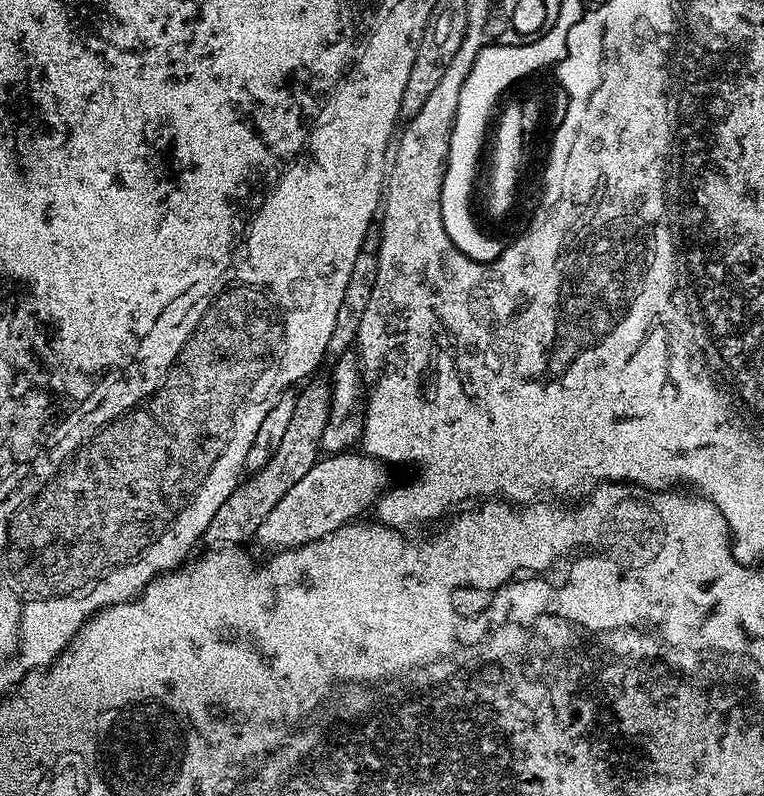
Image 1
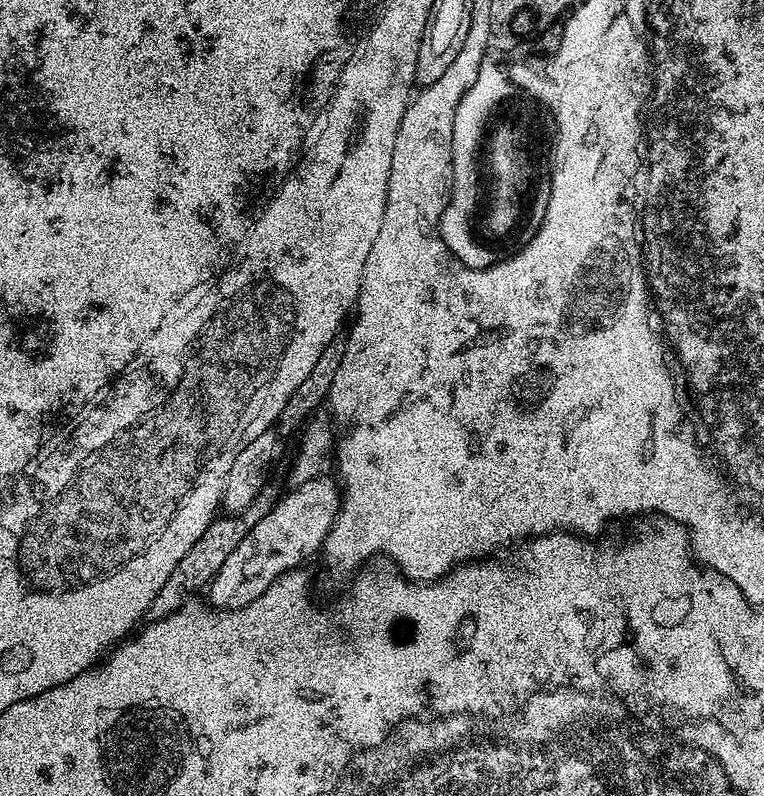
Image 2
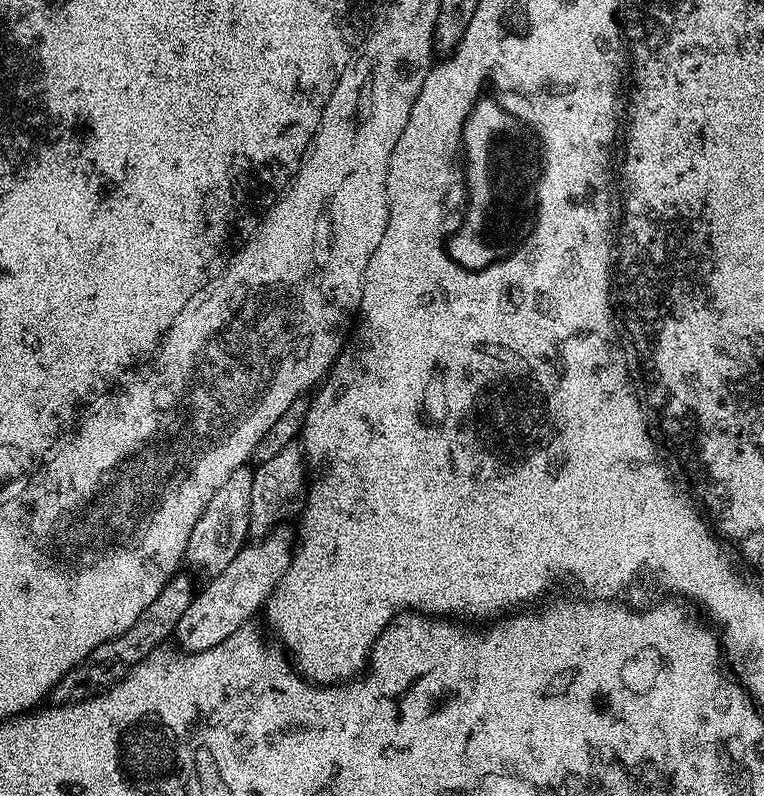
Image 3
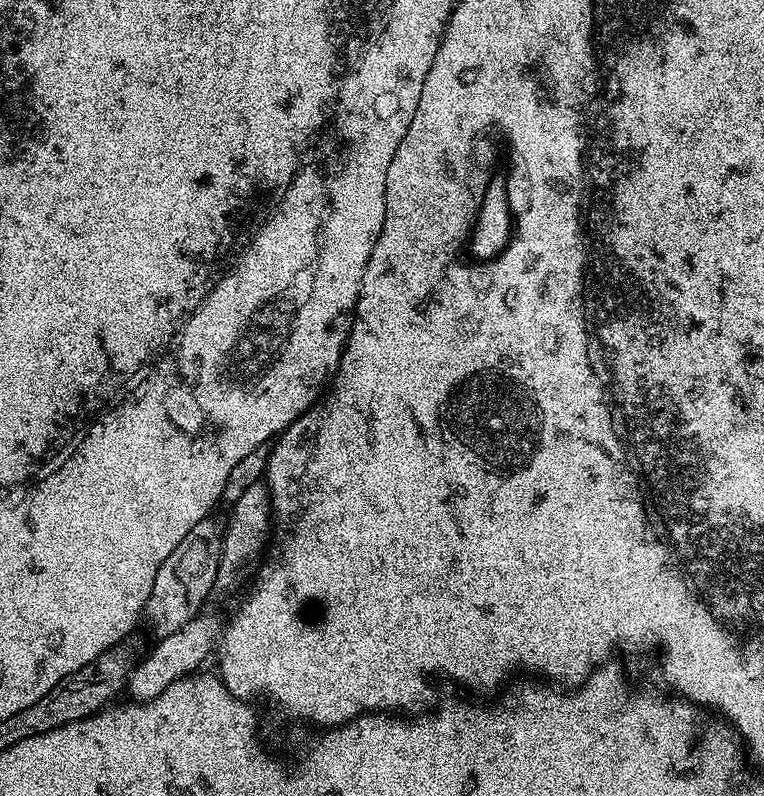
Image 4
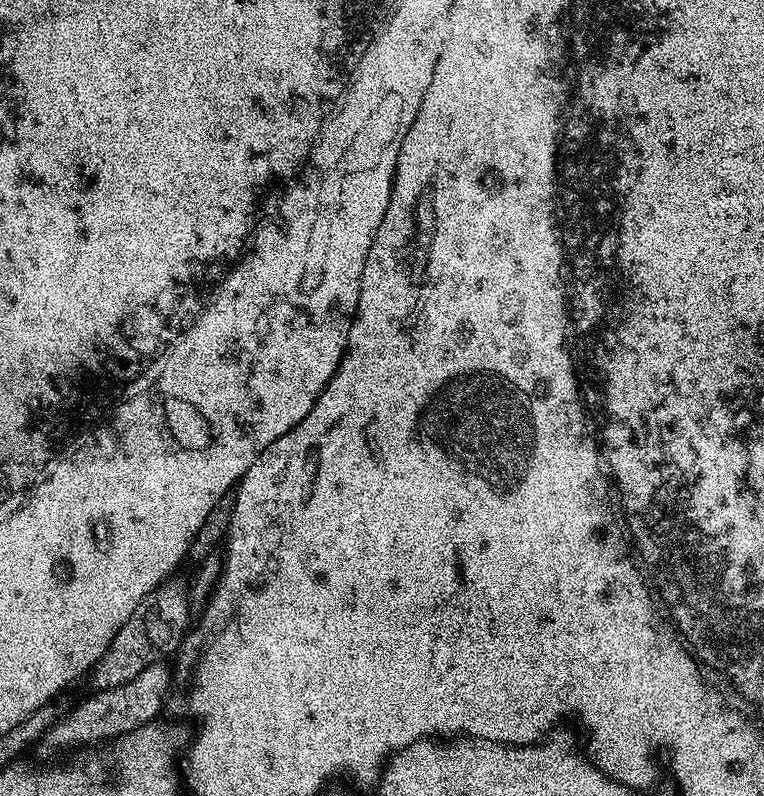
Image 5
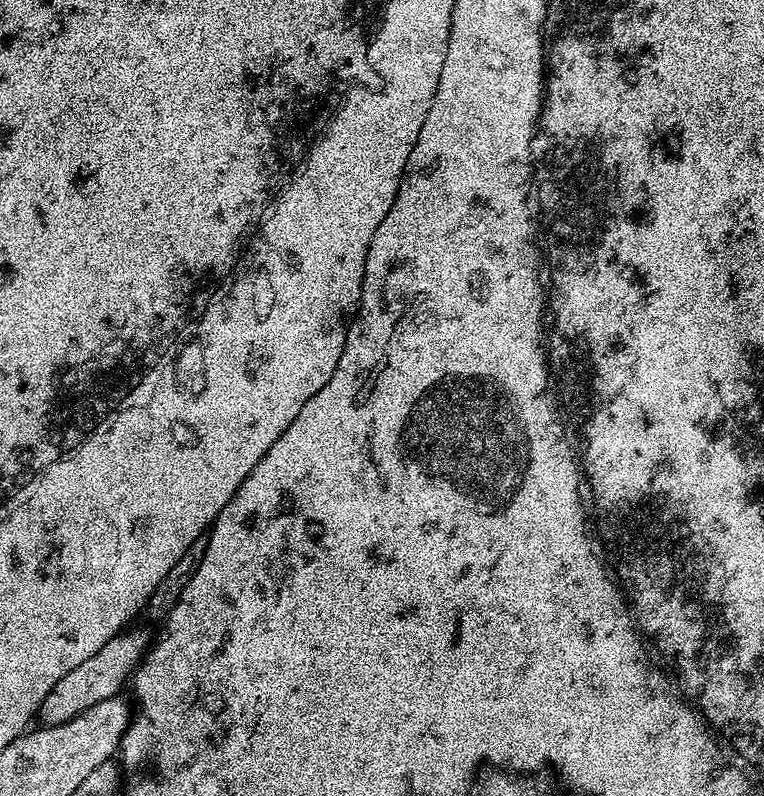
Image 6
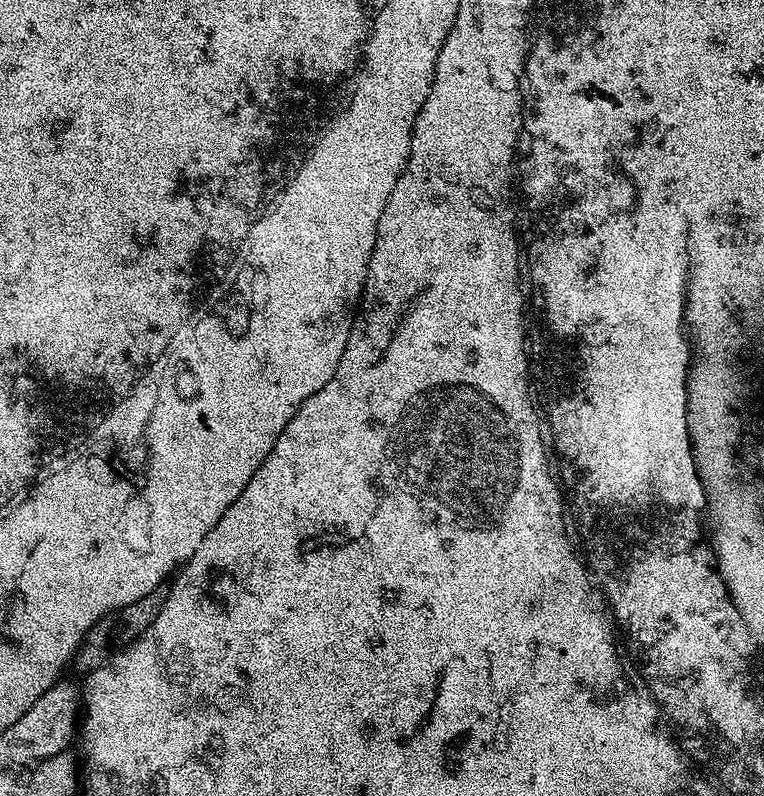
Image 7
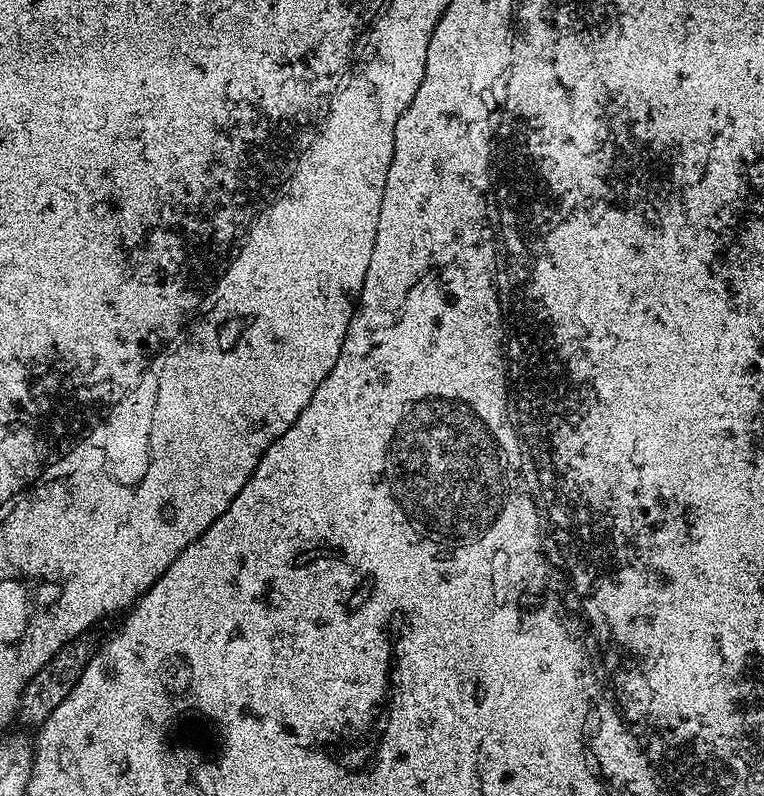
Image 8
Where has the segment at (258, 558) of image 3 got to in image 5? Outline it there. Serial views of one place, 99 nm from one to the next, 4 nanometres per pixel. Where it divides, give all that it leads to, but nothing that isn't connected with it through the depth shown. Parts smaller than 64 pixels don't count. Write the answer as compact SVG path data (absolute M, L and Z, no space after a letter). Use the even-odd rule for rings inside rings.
M161 662L146 666L130 682L122 682L122 686L101 688L93 691L93 696L88 696L69 716L61 715L56 723L48 729L46 741L52 748L80 748L96 746L101 742L111 742L117 736L125 736L135 728L144 724L151 724L164 708L164 699L168 696L168 687L174 684L174 676L169 665Z

